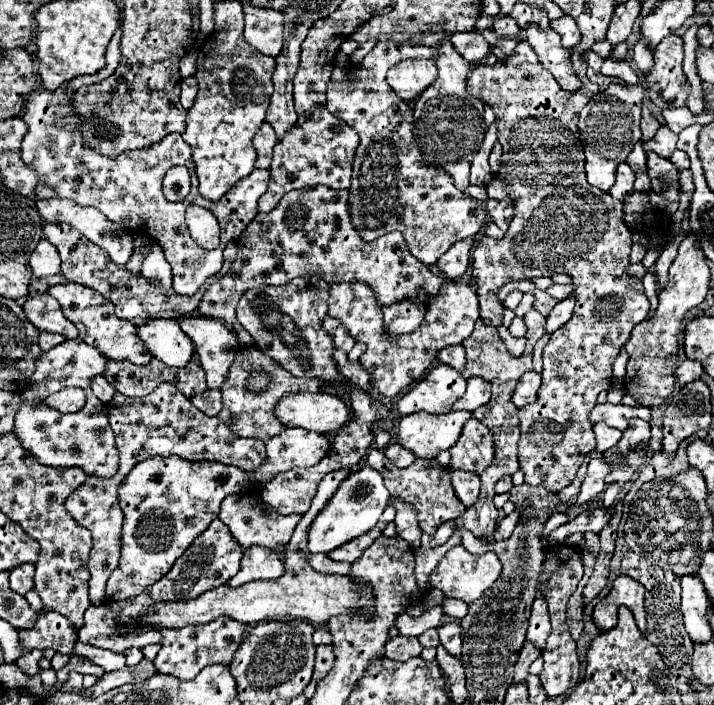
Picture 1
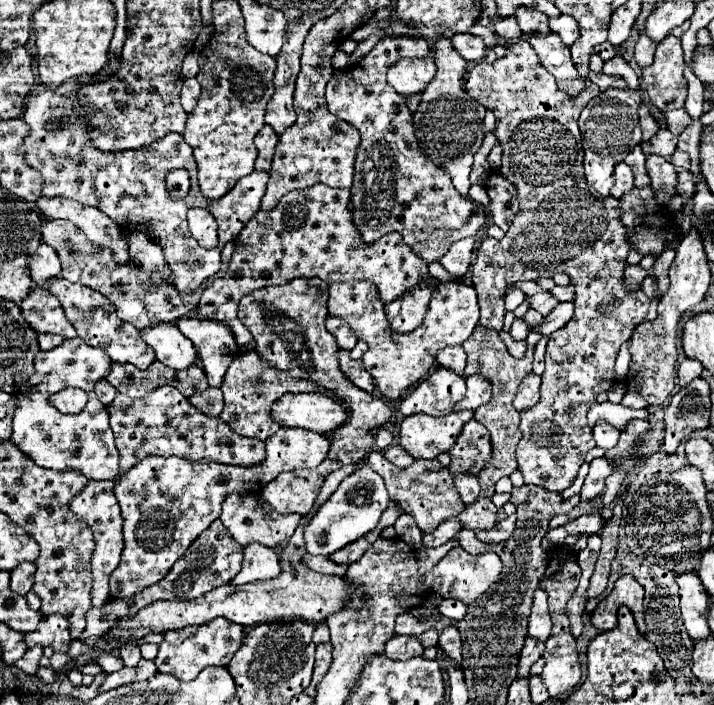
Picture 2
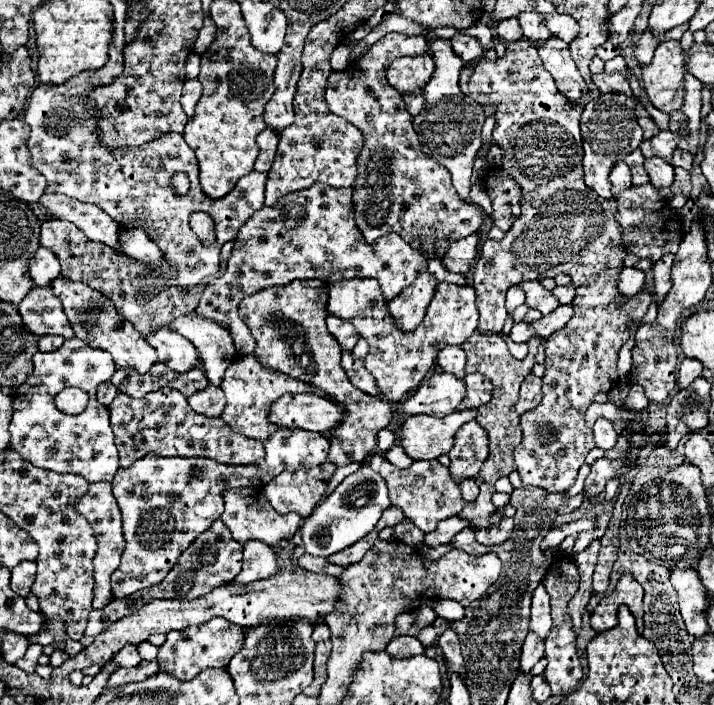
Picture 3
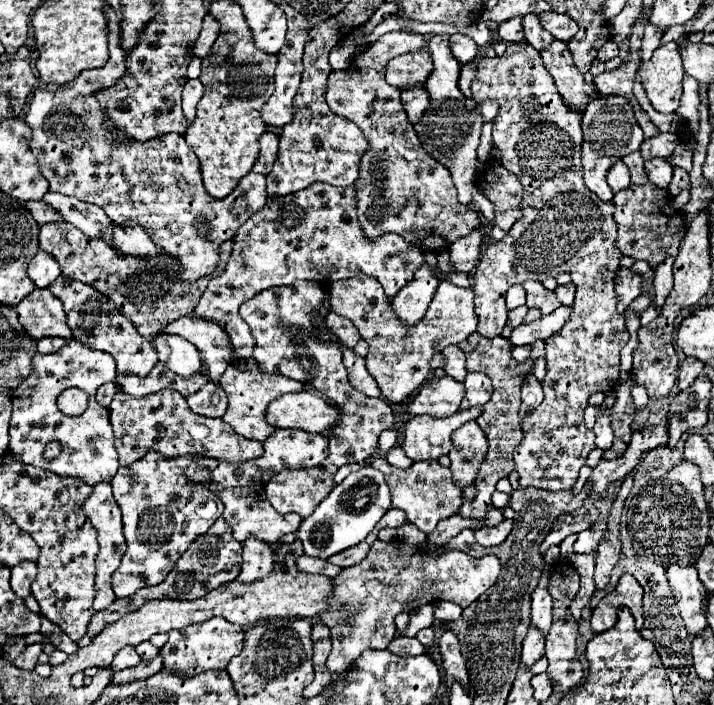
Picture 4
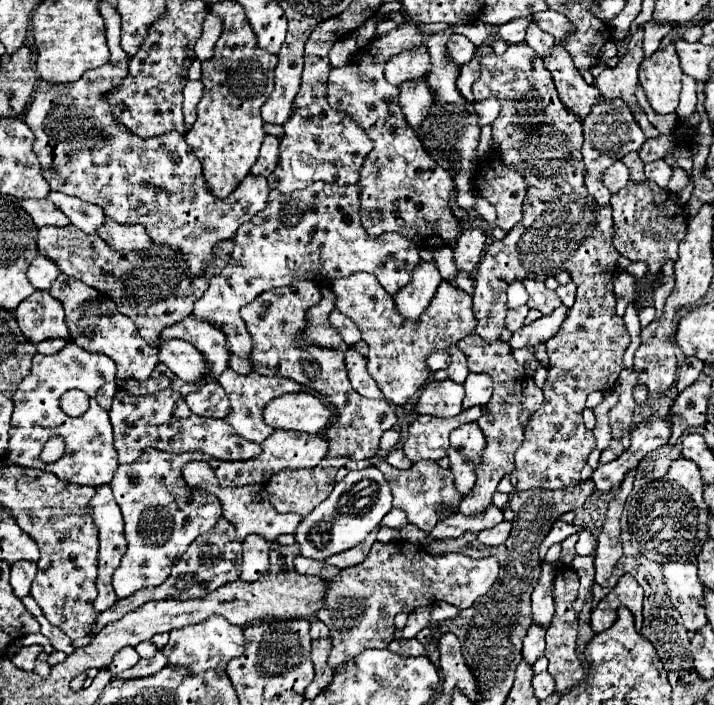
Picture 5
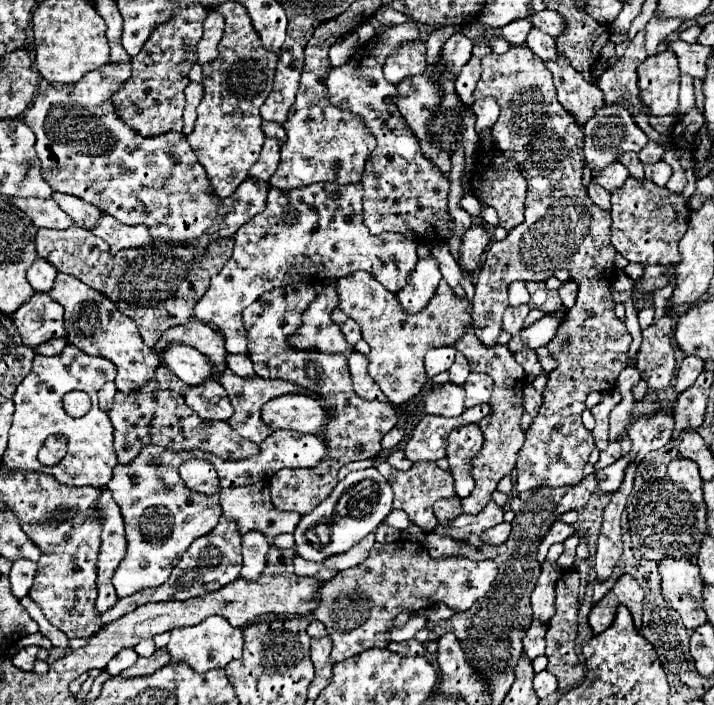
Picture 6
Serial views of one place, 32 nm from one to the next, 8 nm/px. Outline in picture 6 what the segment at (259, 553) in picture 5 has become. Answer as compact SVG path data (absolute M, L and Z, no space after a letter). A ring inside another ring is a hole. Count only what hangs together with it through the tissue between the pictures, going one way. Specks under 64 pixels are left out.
M248 532L242 536L242 576L246 580L258 580L262 570L266 568L266 552L270 548L270 540L260 532Z

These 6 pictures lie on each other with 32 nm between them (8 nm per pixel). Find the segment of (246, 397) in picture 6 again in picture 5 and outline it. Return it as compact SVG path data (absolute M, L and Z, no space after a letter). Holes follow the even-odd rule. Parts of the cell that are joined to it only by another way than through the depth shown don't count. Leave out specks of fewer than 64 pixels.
M226 368L226 370L220 374L218 382L220 382L220 386L228 392L228 398L230 398L230 404L232 404L232 412L228 414L226 422L228 422L242 438L246 438L246 440L250 440L250 442L256 442L256 444L260 444L262 440L266 440L266 438L274 432L274 430L272 430L270 426L266 426L264 420L262 420L262 410L264 410L264 406L266 406L270 400L282 396L284 392L302 392L302 390L304 390L304 386L300 386L298 382L292 382L292 380L288 380L288 378L260 376L258 372L252 372L252 374L248 374L248 376L240 376L240 374L236 374L232 368Z

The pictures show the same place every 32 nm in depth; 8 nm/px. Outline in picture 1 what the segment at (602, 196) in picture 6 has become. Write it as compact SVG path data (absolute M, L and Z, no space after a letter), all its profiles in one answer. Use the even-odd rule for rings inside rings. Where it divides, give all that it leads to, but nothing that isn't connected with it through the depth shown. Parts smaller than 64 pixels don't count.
M610 84L604 92L592 96L592 100L584 106L580 120L578 120L578 130L582 136L584 144L584 154L586 154L586 178L588 184L600 188L604 194L614 184L614 172L620 162L626 160L634 144L640 140L640 110L642 110L642 98L644 98L644 88L640 84L636 86L618 86Z

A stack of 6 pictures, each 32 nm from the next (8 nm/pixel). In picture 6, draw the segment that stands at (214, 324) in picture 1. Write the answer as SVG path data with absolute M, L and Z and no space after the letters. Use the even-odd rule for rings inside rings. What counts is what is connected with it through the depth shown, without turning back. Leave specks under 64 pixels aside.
M196 318L164 332L164 336L154 346L156 354L162 356L164 348L168 348L168 344L188 344L188 346L196 348L198 352L202 352L204 356L212 356L216 366L226 366L226 360L224 360L226 348L224 348L222 334Z

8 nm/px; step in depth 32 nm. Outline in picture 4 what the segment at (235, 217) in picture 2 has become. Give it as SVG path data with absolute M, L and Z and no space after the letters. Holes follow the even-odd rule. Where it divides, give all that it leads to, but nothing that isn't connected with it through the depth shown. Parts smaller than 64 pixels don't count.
M112 8L104 10L106 20L108 20L108 48L110 48L110 58L102 68L82 72L74 82L68 84L50 84L44 88L38 88L32 94L30 106L26 110L26 124L32 128L32 142L30 148L34 156L38 158L38 166L42 176L48 180L52 192L60 192L66 196L76 196L82 202L90 202L100 206L110 220L114 220L120 226L142 226L152 242L170 252L174 258L182 262L182 280L186 282L196 282L202 276L210 276L216 270L218 262L218 246L226 240L232 240L240 228L254 212L266 206L266 178L262 174L250 172L240 180L240 184L234 188L234 192L222 200L208 196L202 176L200 176L200 162L194 154L194 150L186 144L182 134L170 132L160 138L152 138L148 142L136 142L128 140L126 136L120 136L116 130L108 128L108 116L106 108L96 100L96 92L114 86L126 72L126 52L120 48L120 18ZM178 178L184 178L188 182L186 190L178 188ZM202 218L208 222L210 232L200 238L200 232L196 230L196 220Z

